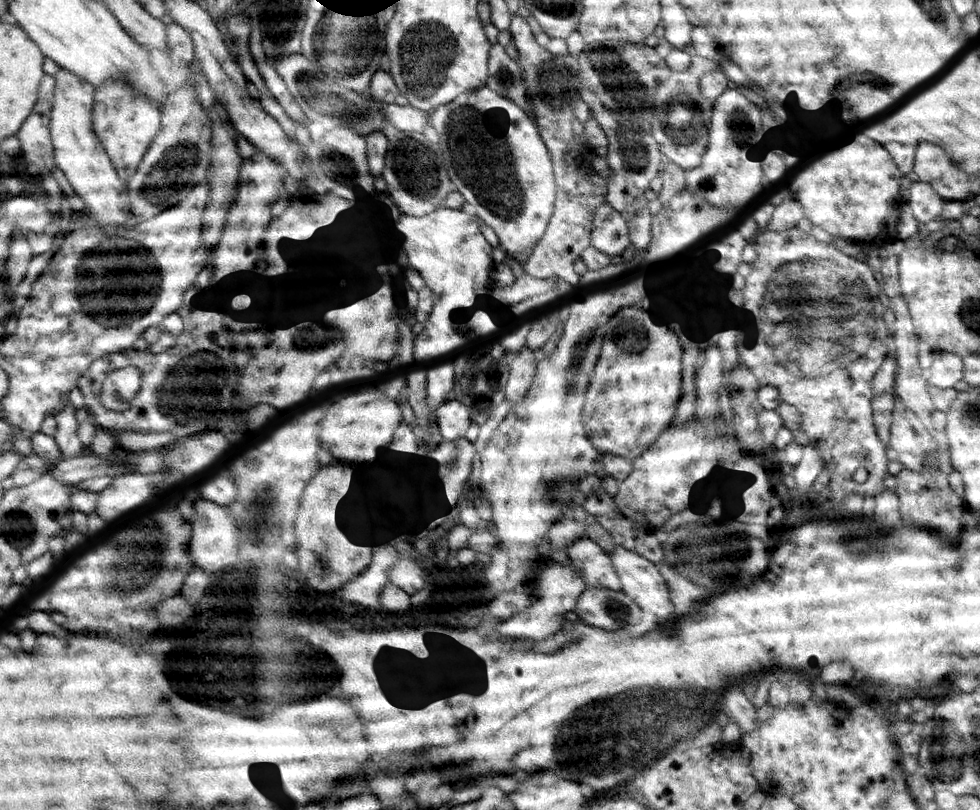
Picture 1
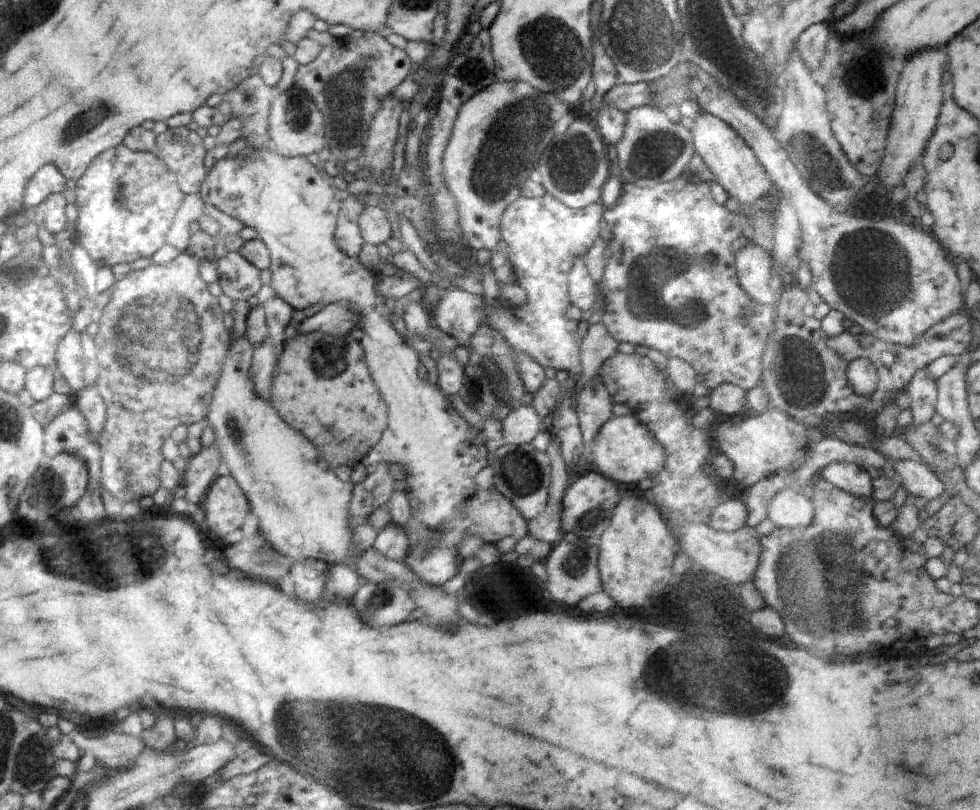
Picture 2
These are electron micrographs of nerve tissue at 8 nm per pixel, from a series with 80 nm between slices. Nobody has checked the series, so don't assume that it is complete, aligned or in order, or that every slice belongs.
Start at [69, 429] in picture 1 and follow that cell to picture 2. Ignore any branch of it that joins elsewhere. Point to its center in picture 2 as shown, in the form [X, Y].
[923, 391]

